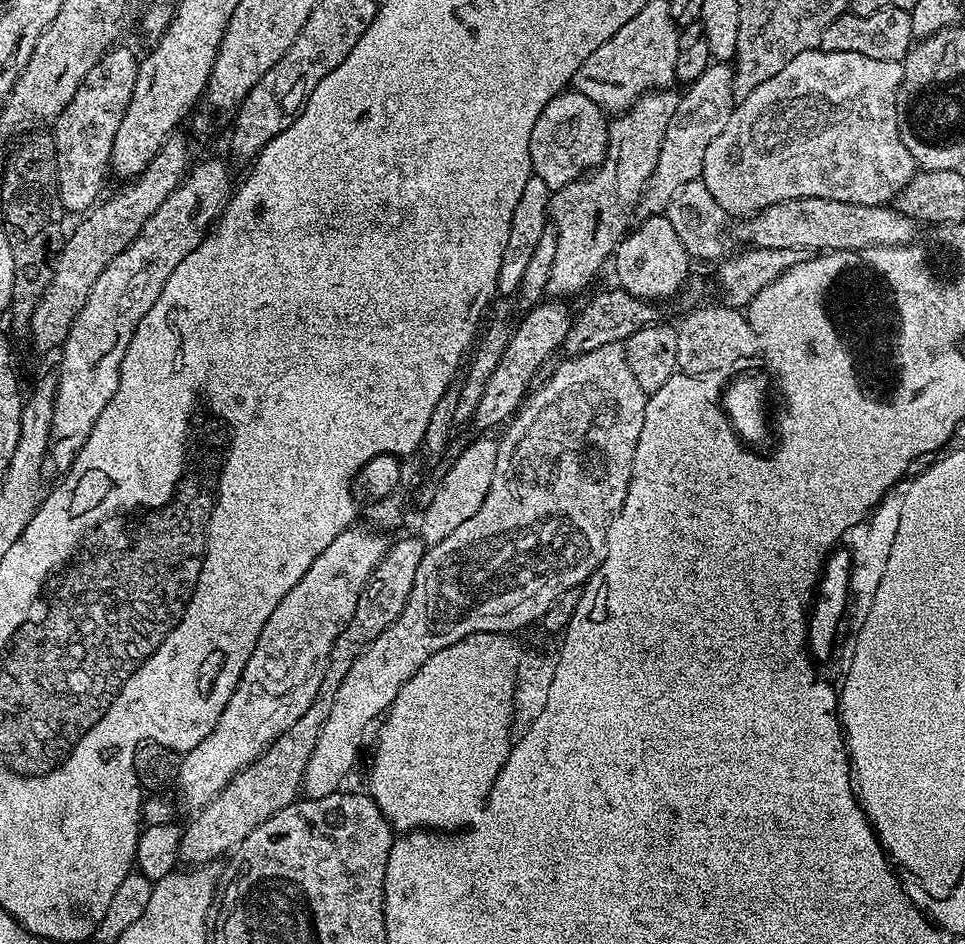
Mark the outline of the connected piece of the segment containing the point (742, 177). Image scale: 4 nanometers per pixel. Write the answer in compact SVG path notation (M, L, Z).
M815 48L798 54L774 78L739 101L722 134L706 146L702 179L707 189L732 218L755 216L778 202L798 198L830 198L858 202L858 206L891 205L918 171L898 126L896 95L903 73L901 61L879 61L863 53L826 53Z

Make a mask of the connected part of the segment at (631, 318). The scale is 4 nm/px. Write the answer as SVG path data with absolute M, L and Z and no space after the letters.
M611 286L596 292L584 304L584 309L577 311L572 318L572 325L568 329L562 345L562 352L565 357L581 356L588 354L590 350L598 350L609 342L626 341L630 334L638 334L646 326L657 323L661 319L660 312L655 303L651 300L634 298L624 288Z

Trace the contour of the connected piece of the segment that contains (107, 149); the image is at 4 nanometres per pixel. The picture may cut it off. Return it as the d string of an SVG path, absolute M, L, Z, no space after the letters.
M118 47L108 48L54 121L58 194L64 210L73 208L79 214L87 213L101 199L104 179L110 176L114 134L118 134L122 114L126 114L126 106L130 106L138 67L138 56L128 48Z

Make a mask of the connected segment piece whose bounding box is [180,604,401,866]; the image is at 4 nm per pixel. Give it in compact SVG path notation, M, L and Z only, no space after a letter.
M357 604L353 618L331 647L329 667L310 710L306 710L306 714L302 714L302 718L298 718L298 722L294 722L294 726L290 726L290 730L286 730L286 734L273 742L254 763L243 768L206 807L199 809L188 825L183 825L180 859L185 865L211 865L215 856L231 853L244 841L246 834L250 834L250 830L296 801L304 787L306 762L310 762L310 754L314 754L314 746L318 746L318 734L322 734L322 726L326 726L326 718L330 718L338 686L342 686L342 678L346 678L342 666L353 664L368 644L400 616L398 610L360 610Z

